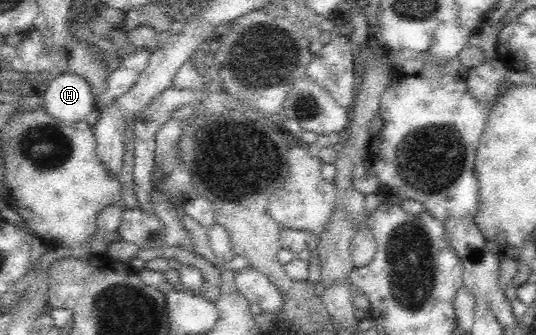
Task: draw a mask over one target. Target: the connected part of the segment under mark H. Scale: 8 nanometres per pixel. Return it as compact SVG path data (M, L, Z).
M61 73L49 82L44 100L47 114L64 122L85 120L97 107L91 85L75 73Z

